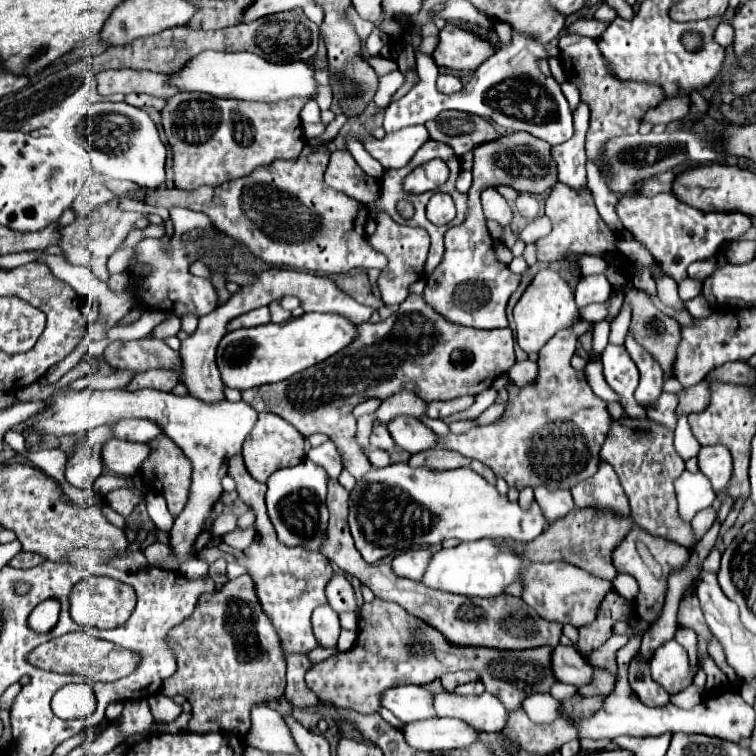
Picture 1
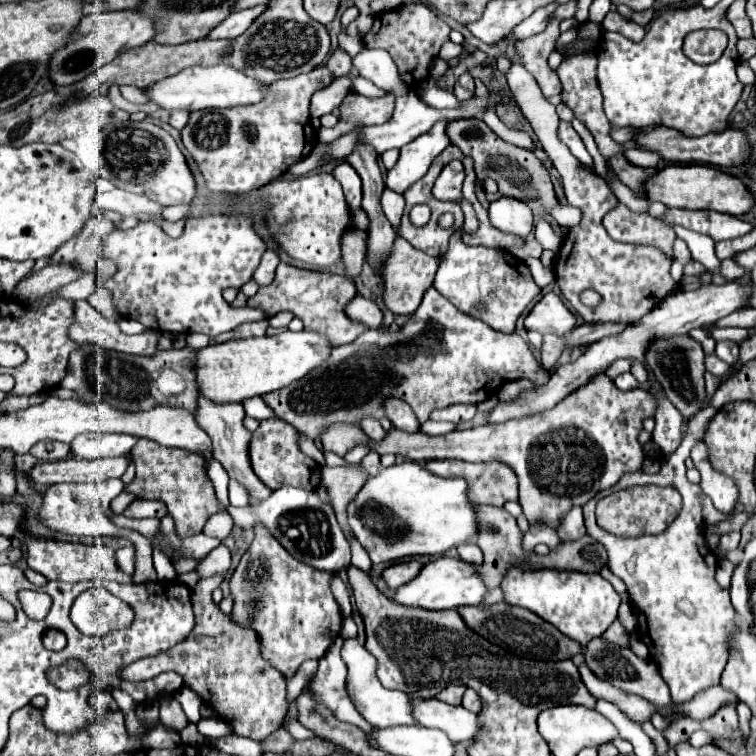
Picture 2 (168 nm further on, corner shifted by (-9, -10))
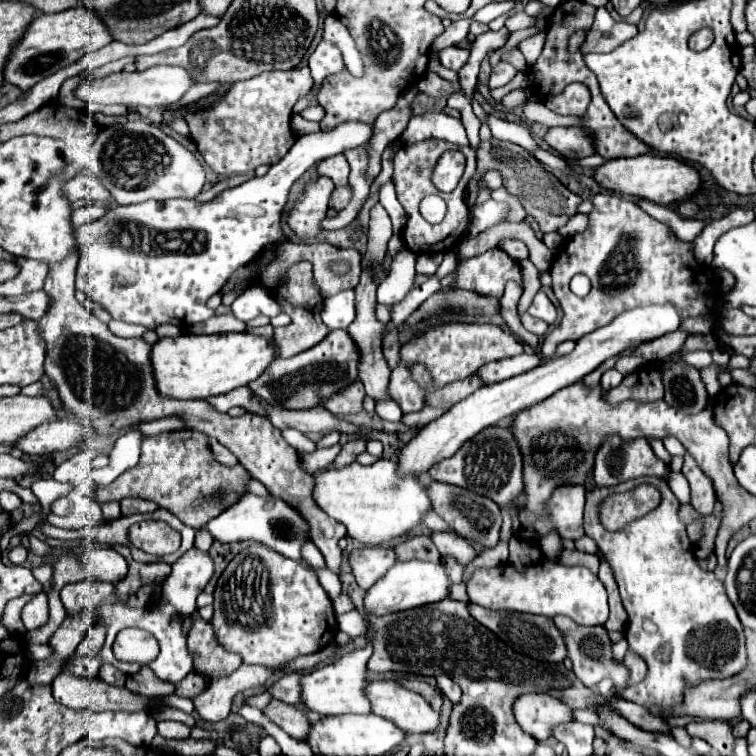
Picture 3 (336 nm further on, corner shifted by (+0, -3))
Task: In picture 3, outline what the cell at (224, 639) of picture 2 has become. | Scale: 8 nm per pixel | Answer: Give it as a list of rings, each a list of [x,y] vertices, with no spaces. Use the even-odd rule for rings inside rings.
[[[202,619],[192,621],[192,629],[188,633],[188,651],[194,657],[194,669],[210,679],[230,675],[242,665],[236,653],[218,647],[212,625]]]

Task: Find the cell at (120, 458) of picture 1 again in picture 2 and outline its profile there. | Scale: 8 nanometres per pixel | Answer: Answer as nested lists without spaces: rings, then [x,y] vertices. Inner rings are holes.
[[[125,456],[99,458],[99,460],[79,460],[67,458],[57,462],[43,462],[29,470],[31,478],[37,484],[59,484],[59,482],[89,482],[89,480],[107,480],[121,478],[129,466]]]

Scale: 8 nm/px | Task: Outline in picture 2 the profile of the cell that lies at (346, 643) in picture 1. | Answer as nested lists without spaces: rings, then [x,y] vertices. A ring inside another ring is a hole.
[[[345,640],[341,656],[347,664],[347,692],[355,704],[355,708],[359,710],[359,714],[363,714],[363,718],[377,726],[377,728],[391,728],[391,726],[407,726],[407,724],[417,724],[415,718],[411,718],[411,696],[401,692],[401,690],[387,690],[379,684],[377,676],[375,676],[375,658],[367,652],[367,648],[357,640]]]

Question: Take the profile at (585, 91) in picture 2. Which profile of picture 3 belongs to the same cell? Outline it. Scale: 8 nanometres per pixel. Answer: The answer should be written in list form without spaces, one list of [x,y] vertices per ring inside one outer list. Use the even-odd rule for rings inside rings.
[[[570,83],[560,95],[546,99],[544,105],[560,115],[582,117],[590,105],[590,91],[584,83]]]

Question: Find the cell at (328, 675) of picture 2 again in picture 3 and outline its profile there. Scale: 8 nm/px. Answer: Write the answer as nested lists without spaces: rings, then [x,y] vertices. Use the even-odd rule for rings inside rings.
[[[288,673],[278,677],[276,681],[268,683],[264,687],[266,693],[270,693],[274,699],[290,703],[290,705],[298,705],[300,703],[300,685],[298,685],[298,673]]]

